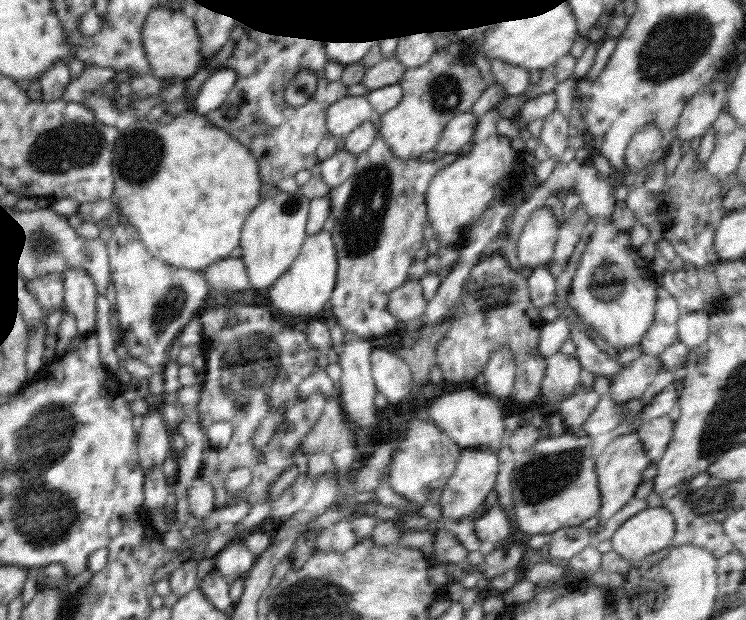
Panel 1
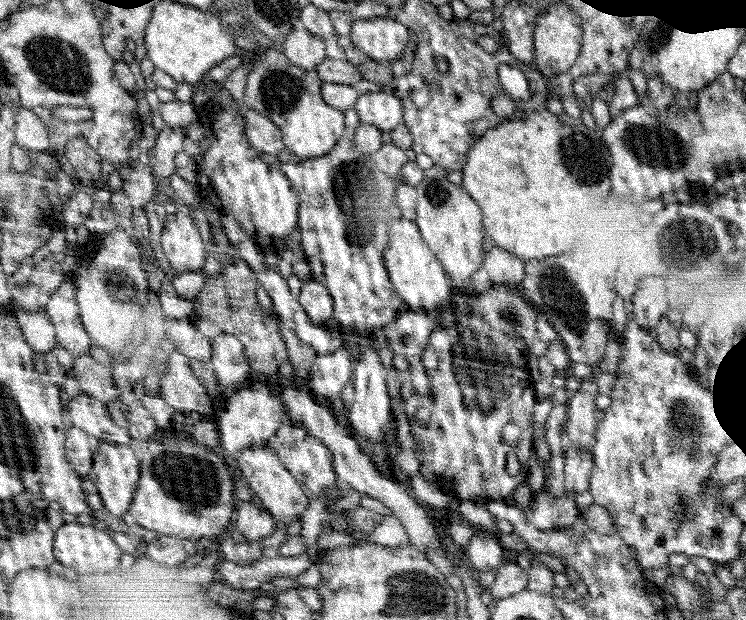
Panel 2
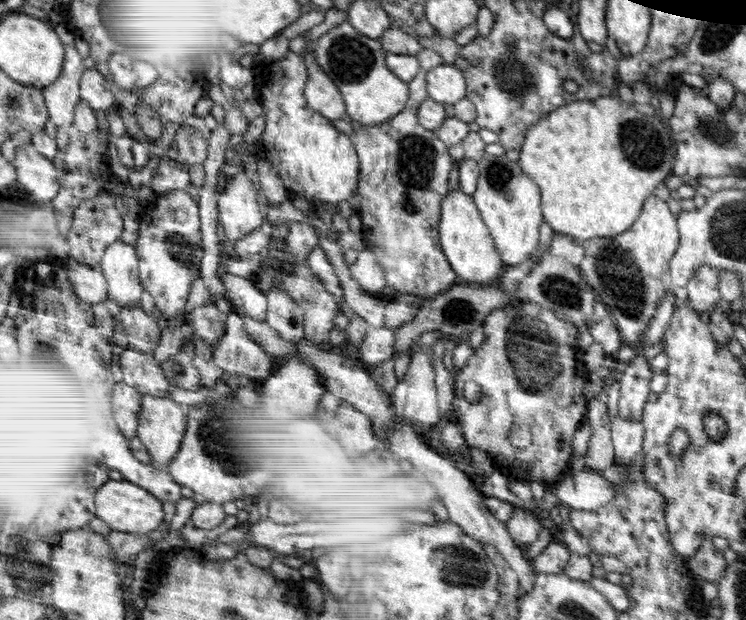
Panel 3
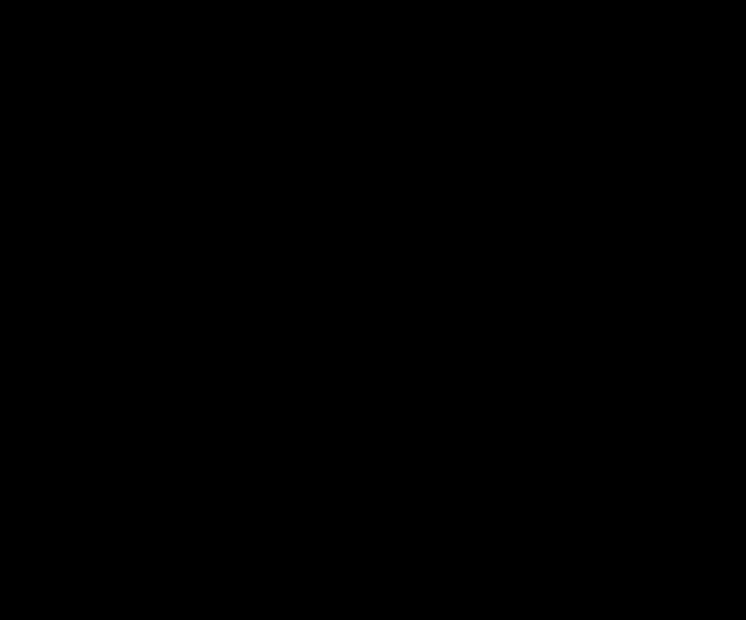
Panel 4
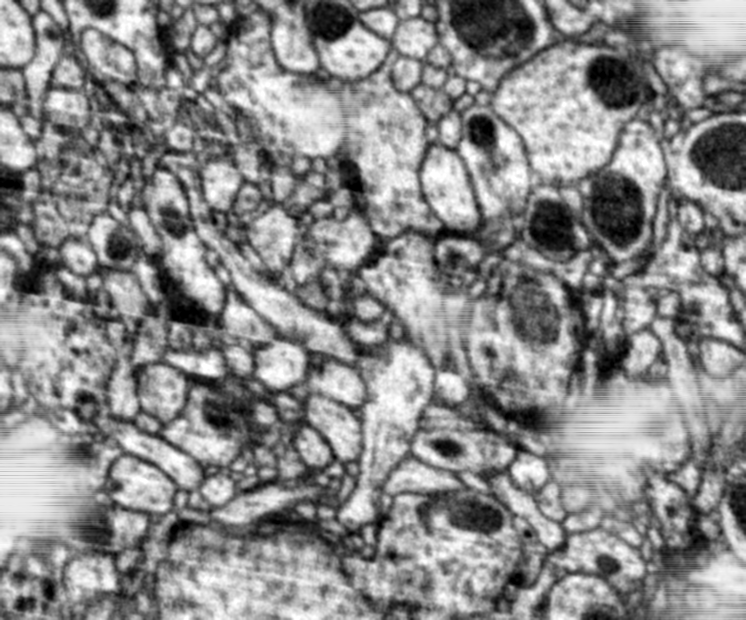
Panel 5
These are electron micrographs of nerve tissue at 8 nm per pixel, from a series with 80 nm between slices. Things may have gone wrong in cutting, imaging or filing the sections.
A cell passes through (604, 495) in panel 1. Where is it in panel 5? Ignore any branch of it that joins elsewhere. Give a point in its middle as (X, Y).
(163, 390)

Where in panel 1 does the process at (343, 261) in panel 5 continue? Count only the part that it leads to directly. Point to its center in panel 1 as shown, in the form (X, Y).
(406, 302)

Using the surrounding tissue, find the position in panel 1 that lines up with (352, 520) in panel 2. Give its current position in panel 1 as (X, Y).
(383, 528)

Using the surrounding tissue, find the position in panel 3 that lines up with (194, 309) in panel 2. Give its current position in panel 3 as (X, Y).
(249, 271)

